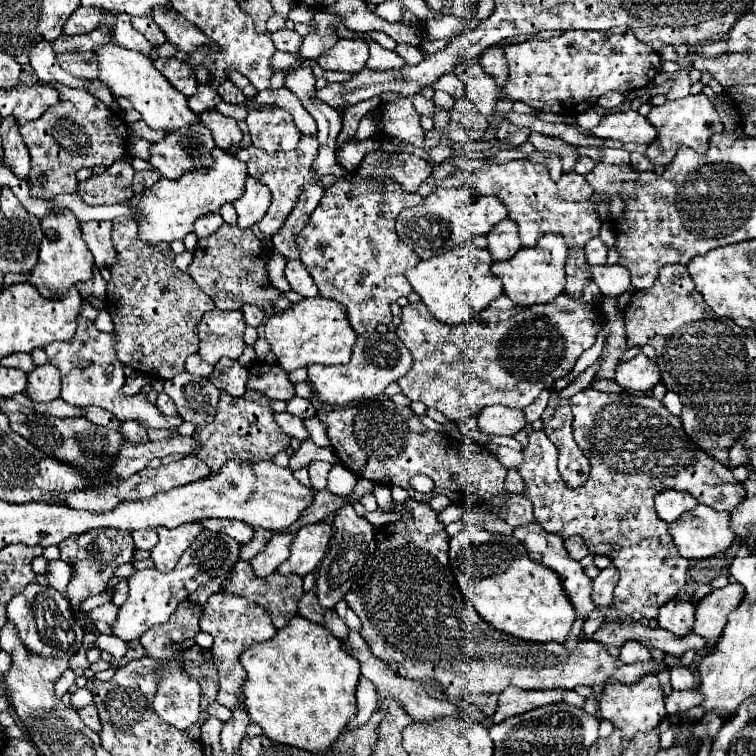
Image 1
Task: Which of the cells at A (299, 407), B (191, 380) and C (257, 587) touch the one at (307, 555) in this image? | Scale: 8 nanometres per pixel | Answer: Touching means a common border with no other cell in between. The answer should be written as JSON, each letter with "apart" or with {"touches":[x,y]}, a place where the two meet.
{"A":"apart","B":"apart","C":{"touches":[288,573]}}

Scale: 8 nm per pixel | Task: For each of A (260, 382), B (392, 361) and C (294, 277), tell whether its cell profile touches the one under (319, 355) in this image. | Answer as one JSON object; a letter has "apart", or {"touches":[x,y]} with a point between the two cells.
{"A":{"touches":[281,367]},"B":{"touches":[341,363]},"C":{"touches":[310,296]}}

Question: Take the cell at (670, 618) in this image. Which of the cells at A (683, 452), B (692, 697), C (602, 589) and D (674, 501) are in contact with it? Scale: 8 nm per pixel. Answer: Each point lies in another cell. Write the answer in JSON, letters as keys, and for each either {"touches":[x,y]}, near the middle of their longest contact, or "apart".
{"A":{"touches":[664,603]},"B":"apart","C":"apart","D":"apart"}

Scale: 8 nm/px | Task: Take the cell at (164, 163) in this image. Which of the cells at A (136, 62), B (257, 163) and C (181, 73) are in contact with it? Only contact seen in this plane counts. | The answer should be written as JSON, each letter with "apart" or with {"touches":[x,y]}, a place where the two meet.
{"A":{"touches":[184,126]},"B":"apart","C":"apart"}

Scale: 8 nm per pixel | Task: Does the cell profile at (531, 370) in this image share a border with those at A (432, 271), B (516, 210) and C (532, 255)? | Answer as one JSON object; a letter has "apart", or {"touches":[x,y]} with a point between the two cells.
{"A":{"touches":[459,323]},"B":{"touches":[572,295]},"C":{"touches":[533,303]}}

